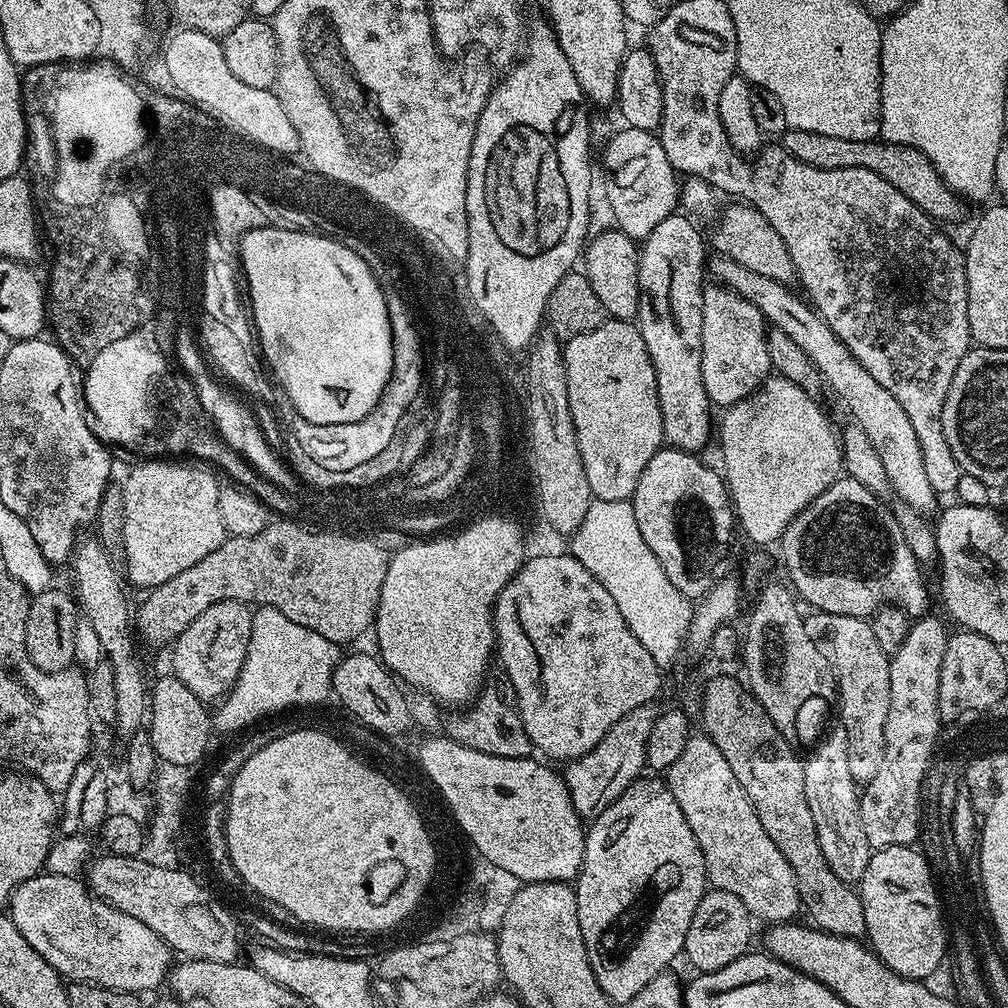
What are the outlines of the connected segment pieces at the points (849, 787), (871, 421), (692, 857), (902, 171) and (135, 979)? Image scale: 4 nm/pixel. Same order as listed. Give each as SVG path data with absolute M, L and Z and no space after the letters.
M842 726L829 727L809 752L812 753L804 760L806 802L810 806L810 814L814 814L818 846L822 846L822 854L830 870L834 870L838 878L858 882L866 870L866 862L872 857L873 849L869 848L866 833L862 831L860 792L850 774L846 730Z
M717 255L715 259L712 268L710 264L711 279L713 276L717 285L731 289L754 306L758 306L758 310L771 327L794 338L794 342L802 346L812 365L821 374L827 387L829 384L845 406L852 411L851 419L860 424L862 430L866 430L866 436L878 450L878 458L882 458L882 466L886 469L886 476L890 478L895 499L906 502L906 506L910 506L915 512L935 513L938 493L926 478L926 466L922 462L922 446L918 446L918 434L914 434L914 425L906 415L906 410L902 410L898 398L894 398L894 394L890 394L886 386L878 386L878 382L874 382L873 376L856 361L854 354L850 354L848 347L836 337L834 330L830 330L828 323L805 299L799 295L796 297L791 292L791 287L774 282L774 278L762 278L762 274L754 274L754 270L746 270L746 266L738 266L738 262L728 260L724 256Z
M637 778L614 803L606 806L602 814L598 814L587 825L584 838L584 861L580 867L580 874L574 881L576 901L578 902L578 926L582 926L582 938L586 942L586 954L590 958L590 966L594 970L594 978L598 978L598 986L602 986L604 993L612 1000L613 1005L626 1006L634 999L647 984L654 982L654 978L669 971L684 951L686 930L690 930L690 918L694 918L694 910L698 910L698 902L702 902L706 889L709 887L708 876L704 873L704 855L682 814L682 806L674 802L674 794L670 794L667 783L660 778L644 780Z
M788 129L783 133L780 144L790 155L816 169L868 169L901 190L924 213L937 221L952 220L962 210L961 199L941 179L936 167L917 148L892 144L878 138L866 142L853 142L848 138L829 137L827 134L798 129Z
M41 872L23 880L12 892L8 915L18 932L59 975L73 983L98 985L119 992L144 993L164 984L174 962L174 953L167 943L145 923L131 918L92 892L79 877Z

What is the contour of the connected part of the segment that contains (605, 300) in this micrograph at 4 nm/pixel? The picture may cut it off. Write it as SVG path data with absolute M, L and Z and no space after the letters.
M619 230L611 231L600 232L587 241L586 251L582 256L582 271L588 277L590 286L594 286L594 294L598 294L605 313L611 319L635 321L640 311L640 248L637 241L631 240L626 233Z

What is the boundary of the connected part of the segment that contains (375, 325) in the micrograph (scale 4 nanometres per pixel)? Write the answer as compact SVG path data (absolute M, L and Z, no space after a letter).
M279 227L252 229L242 236L239 263L242 275L248 279L248 299L263 363L289 396L296 414L322 424L358 423L366 418L382 398L392 372L390 304L372 268L342 241Z

